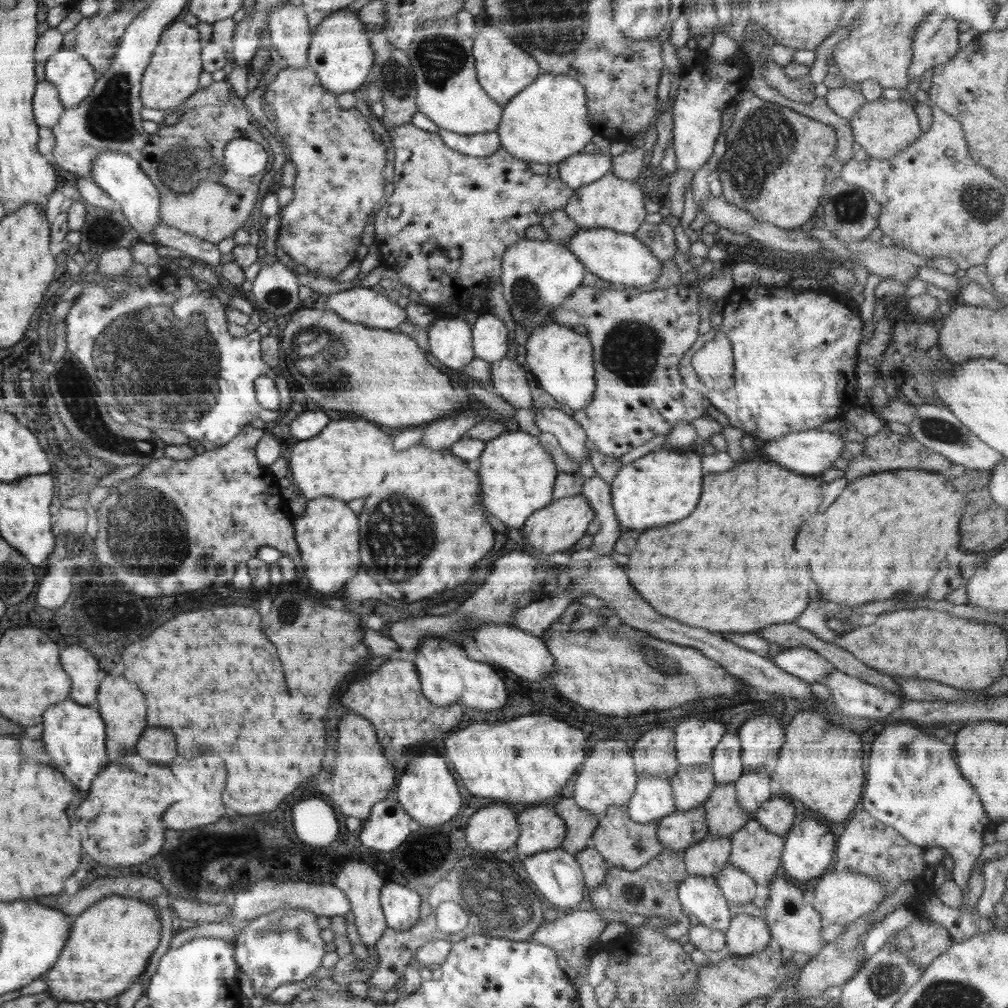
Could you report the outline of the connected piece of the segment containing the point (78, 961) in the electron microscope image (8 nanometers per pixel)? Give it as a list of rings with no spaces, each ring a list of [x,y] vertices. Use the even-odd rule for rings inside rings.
[[[114,894],[114,896],[101,898],[98,902],[89,906],[76,917],[71,928],[70,938],[67,940],[59,960],[46,976],[46,984],[48,984],[46,991],[58,1002],[82,1003],[86,1000],[105,1002],[106,998],[118,996],[118,994],[122,994],[121,992],[130,988],[132,984],[138,982],[138,978],[140,978],[138,972],[144,972],[144,968],[148,964],[148,958],[152,956],[152,952],[160,944],[162,924],[158,920],[156,912],[148,904],[138,902],[138,899]]]

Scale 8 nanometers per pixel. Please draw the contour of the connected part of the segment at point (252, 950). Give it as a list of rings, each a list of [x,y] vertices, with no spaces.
[[[284,903],[276,907],[273,912],[254,918],[237,936],[235,940],[237,964],[239,969],[252,981],[252,988],[256,994],[268,998],[281,984],[298,982],[298,980],[308,981],[308,976],[321,967],[321,960],[326,953],[324,951],[325,942],[321,938],[321,929],[316,918],[316,914],[312,914],[312,912],[293,907],[290,903]]]

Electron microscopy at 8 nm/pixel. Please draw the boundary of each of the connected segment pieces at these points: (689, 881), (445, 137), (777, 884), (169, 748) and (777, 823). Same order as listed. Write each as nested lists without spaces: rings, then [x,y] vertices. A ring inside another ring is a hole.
[[[687,875],[686,880],[678,886],[677,896],[684,911],[695,916],[702,926],[723,933],[728,930],[733,916],[730,914],[726,897],[720,891],[715,877]]]
[[[439,128],[437,133],[446,146],[465,155],[490,156],[501,147],[496,131],[464,135],[446,130],[445,128]]]
[[[779,872],[770,882],[770,896],[764,911],[764,920],[768,926],[771,936],[777,940],[783,949],[792,950],[808,954],[811,957],[816,956],[824,946],[821,933],[825,922],[820,914],[807,902],[805,902],[802,890],[790,884],[788,879],[784,879],[783,873]]]
[[[147,728],[140,738],[140,748],[137,748],[136,752],[152,762],[172,763],[176,758],[174,734],[164,728]]]
[[[771,797],[763,802],[753,818],[765,829],[784,837],[794,824],[794,806],[788,797]]]

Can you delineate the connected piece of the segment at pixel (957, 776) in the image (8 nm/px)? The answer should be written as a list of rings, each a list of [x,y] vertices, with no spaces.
[[[891,722],[876,736],[870,748],[872,748],[868,760],[870,766],[868,766],[868,778],[861,798],[862,808],[876,820],[895,828],[912,844],[922,848],[945,849],[954,859],[955,869],[951,880],[956,882],[965,895],[974,864],[985,848],[982,835],[986,832],[990,820],[974,785],[961,773],[954,743],[926,734],[915,724]]]

